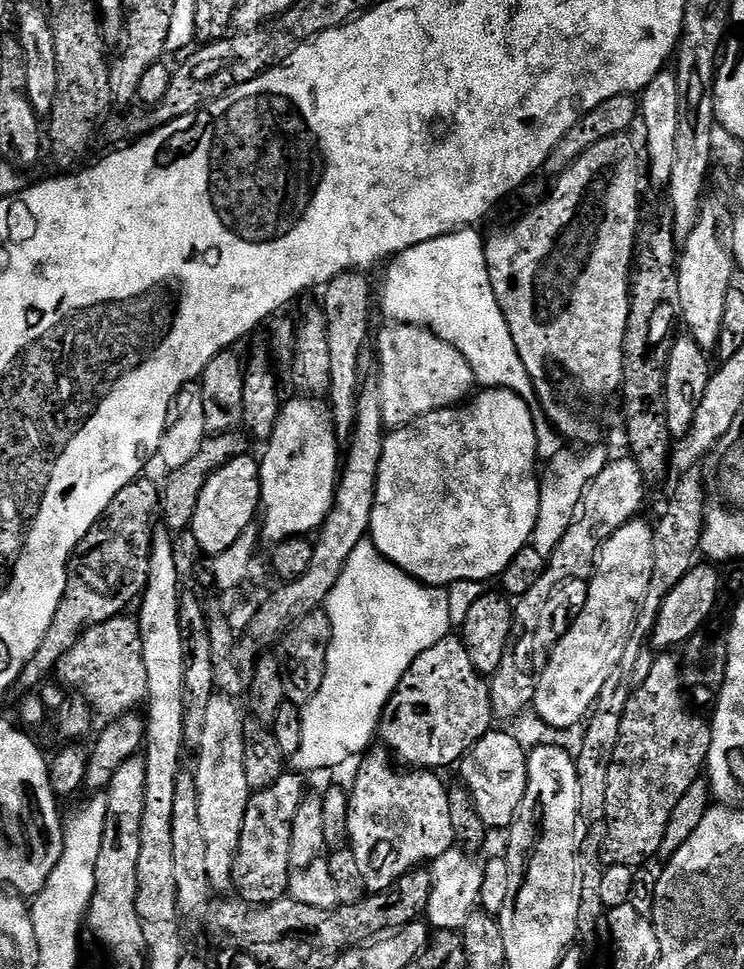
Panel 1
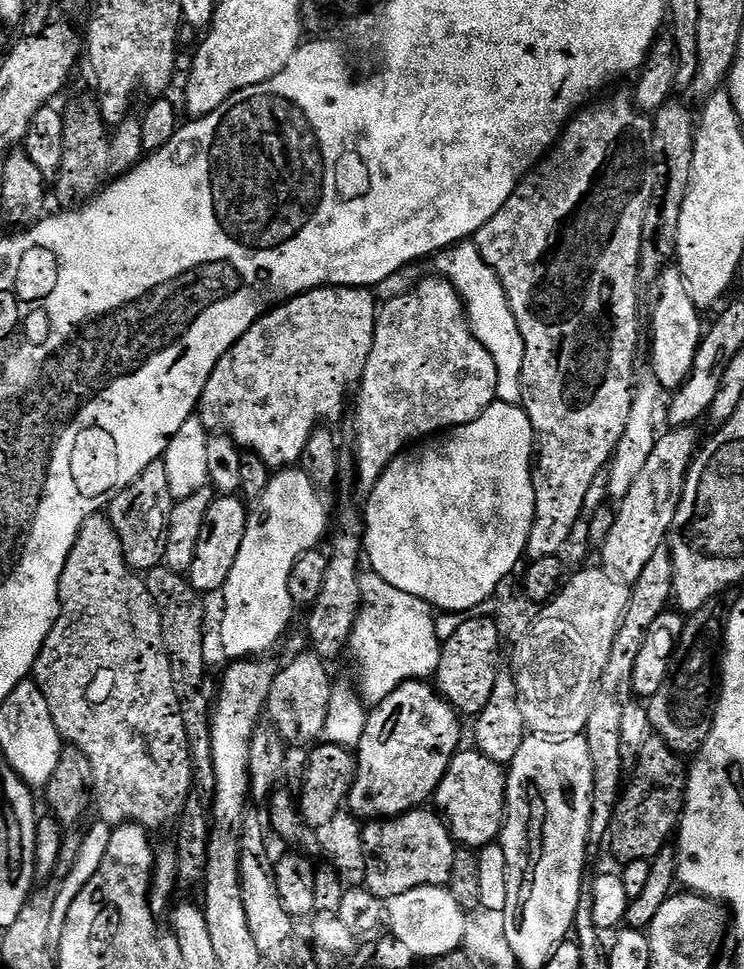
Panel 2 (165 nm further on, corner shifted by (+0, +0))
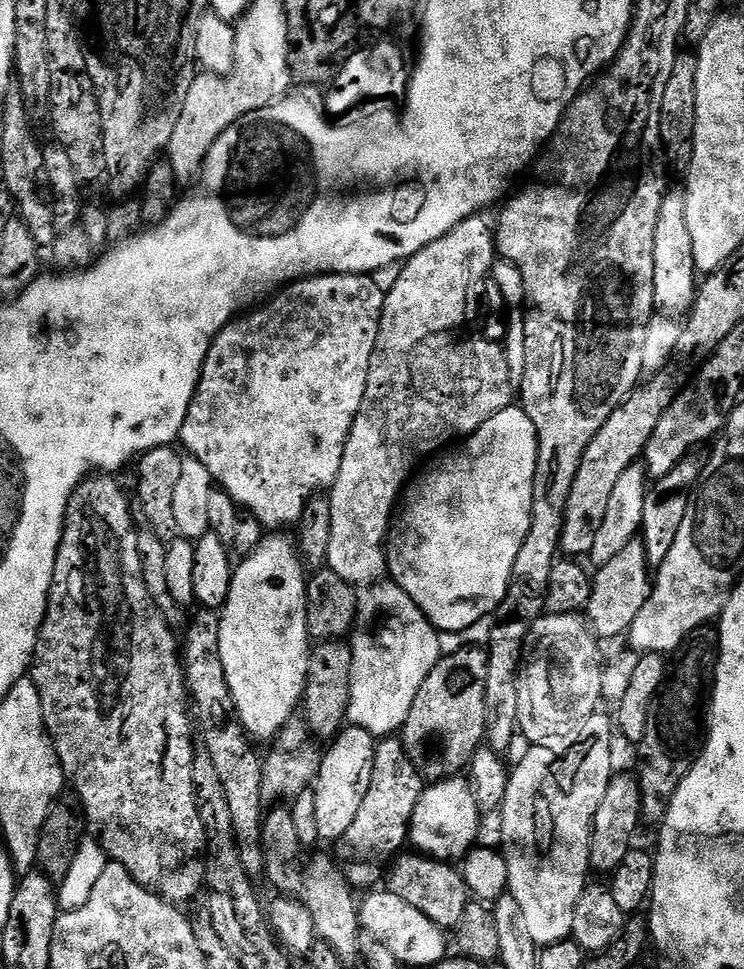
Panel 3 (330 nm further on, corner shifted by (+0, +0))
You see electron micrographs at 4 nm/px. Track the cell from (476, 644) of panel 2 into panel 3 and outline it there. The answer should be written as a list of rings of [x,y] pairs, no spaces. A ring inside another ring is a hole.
[[[464,647],[456,653],[442,655],[431,670],[429,677],[418,689],[410,706],[409,716],[402,729],[404,749],[412,764],[425,781],[450,780],[459,777],[472,763],[474,754],[485,743],[486,726],[486,674],[488,673],[488,654],[483,647]]]

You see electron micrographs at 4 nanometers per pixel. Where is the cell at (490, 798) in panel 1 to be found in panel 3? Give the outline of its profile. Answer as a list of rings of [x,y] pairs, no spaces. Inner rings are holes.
[[[467,779],[438,780],[425,787],[418,798],[418,806],[414,806],[414,814],[408,827],[408,840],[416,847],[413,849],[417,853],[434,860],[456,862],[467,856],[479,841],[476,839],[480,836],[480,819],[482,813]]]

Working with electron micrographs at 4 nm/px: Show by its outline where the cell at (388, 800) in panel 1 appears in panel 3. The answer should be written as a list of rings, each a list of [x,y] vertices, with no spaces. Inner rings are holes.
[[[423,854],[411,855],[401,855],[391,865],[386,876],[387,891],[398,894],[402,902],[410,902],[414,910],[422,910],[422,914],[426,914],[426,918],[430,918],[430,922],[434,922],[439,928],[456,930],[470,901],[468,883],[464,880],[463,871],[443,860],[434,860]]]

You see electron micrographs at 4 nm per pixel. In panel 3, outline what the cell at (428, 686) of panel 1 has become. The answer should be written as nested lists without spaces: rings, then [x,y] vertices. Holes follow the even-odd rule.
[[[381,739],[374,754],[374,774],[370,778],[370,790],[366,790],[366,798],[358,809],[350,830],[346,830],[346,834],[342,834],[342,838],[334,844],[334,855],[353,889],[368,890],[379,885],[376,884],[379,880],[381,883],[390,861],[408,840],[408,827],[412,821],[414,806],[418,806],[418,798],[425,787],[424,777],[406,754],[403,739]]]

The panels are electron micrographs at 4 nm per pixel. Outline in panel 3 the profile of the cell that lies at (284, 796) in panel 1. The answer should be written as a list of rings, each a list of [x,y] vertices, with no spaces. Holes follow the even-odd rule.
[[[345,726],[340,729],[335,740],[323,749],[320,758],[320,769],[314,781],[315,817],[318,822],[318,834],[321,841],[335,842],[350,830],[358,809],[370,790],[370,778],[374,774],[374,754],[377,737],[363,728]]]

